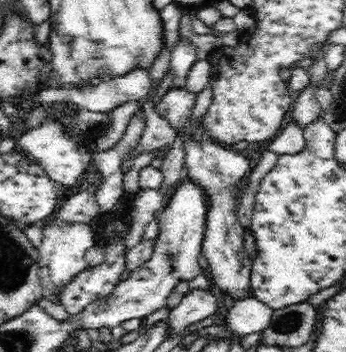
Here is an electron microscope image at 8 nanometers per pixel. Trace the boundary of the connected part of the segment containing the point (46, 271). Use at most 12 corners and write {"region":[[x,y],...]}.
{"region":[[89,224],[43,225],[38,247],[40,297],[59,289],[88,264],[96,245]]}

